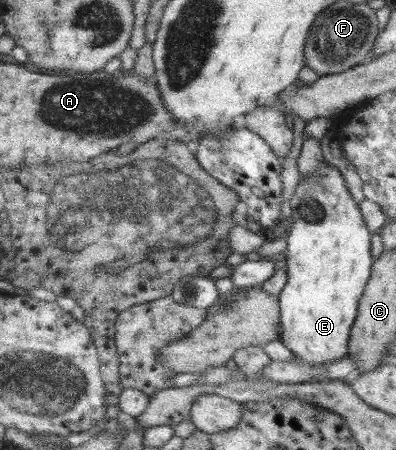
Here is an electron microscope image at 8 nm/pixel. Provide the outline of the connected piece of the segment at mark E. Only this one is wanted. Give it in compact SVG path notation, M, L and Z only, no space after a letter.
M323 159L314 171L299 173L297 186L289 202L292 223L287 236L287 255L283 262L289 278L279 295L284 334L282 343L295 355L295 360L309 365L326 365L348 354L350 327L373 264L369 242L372 234L367 230L358 204L348 193L340 172Z

